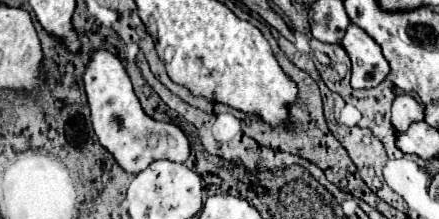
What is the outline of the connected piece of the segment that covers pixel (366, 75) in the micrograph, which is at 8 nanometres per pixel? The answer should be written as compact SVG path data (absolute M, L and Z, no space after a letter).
M351 23L341 45L345 47L345 51L353 63L351 87L371 89L387 79L391 67L385 61L381 47L361 27Z

